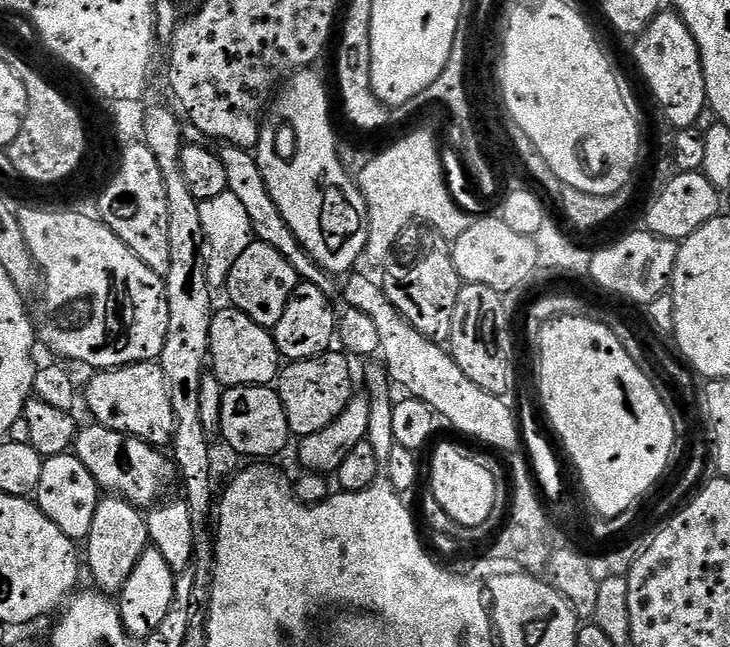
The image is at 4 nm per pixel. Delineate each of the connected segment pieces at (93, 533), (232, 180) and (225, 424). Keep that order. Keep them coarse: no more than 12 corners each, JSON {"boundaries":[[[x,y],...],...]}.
{"boundaries":[[[105,495],[86,572],[105,594],[126,586],[150,547],[145,513]],[[223,145],[228,191],[250,214],[253,237],[274,246],[301,281],[336,297],[282,218],[255,155]],[[272,386],[227,389],[219,435],[241,458],[290,441]]]}

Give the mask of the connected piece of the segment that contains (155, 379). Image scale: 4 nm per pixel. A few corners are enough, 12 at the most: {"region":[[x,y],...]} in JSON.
{"region":[[159,363],[100,370],[82,400],[103,428],[153,446],[176,429]]}

